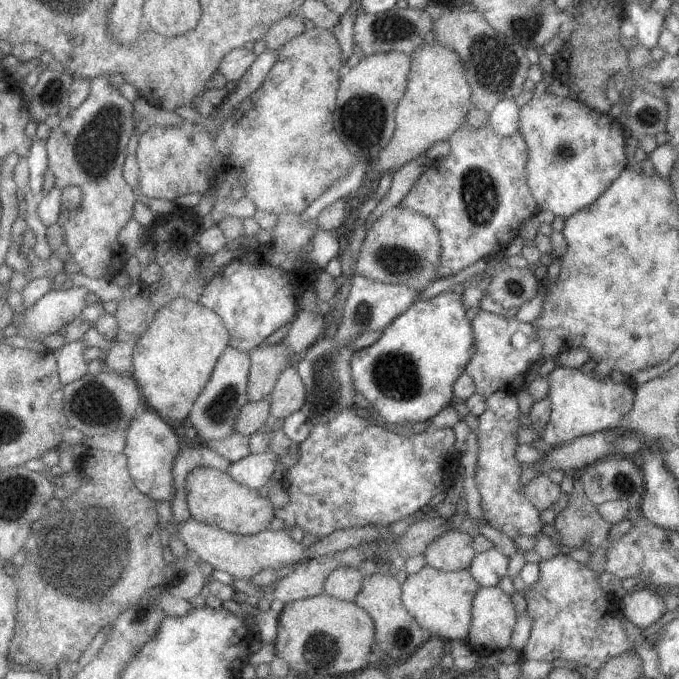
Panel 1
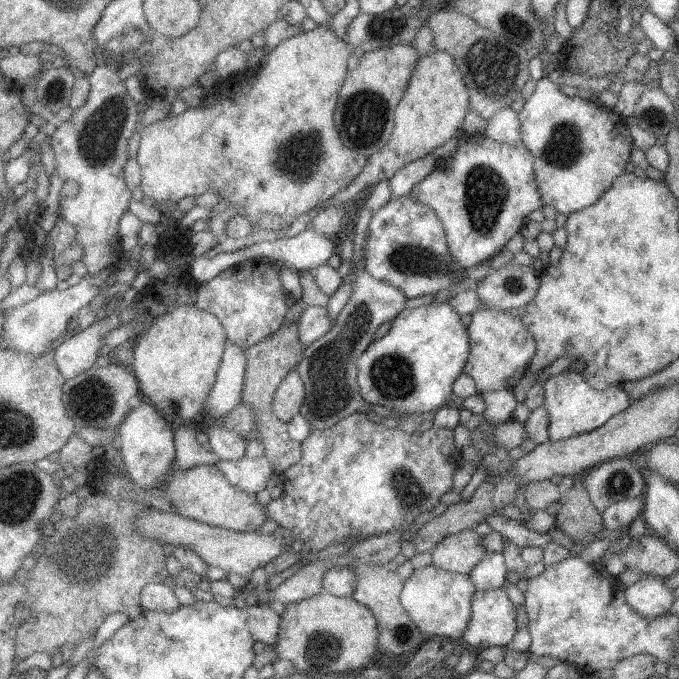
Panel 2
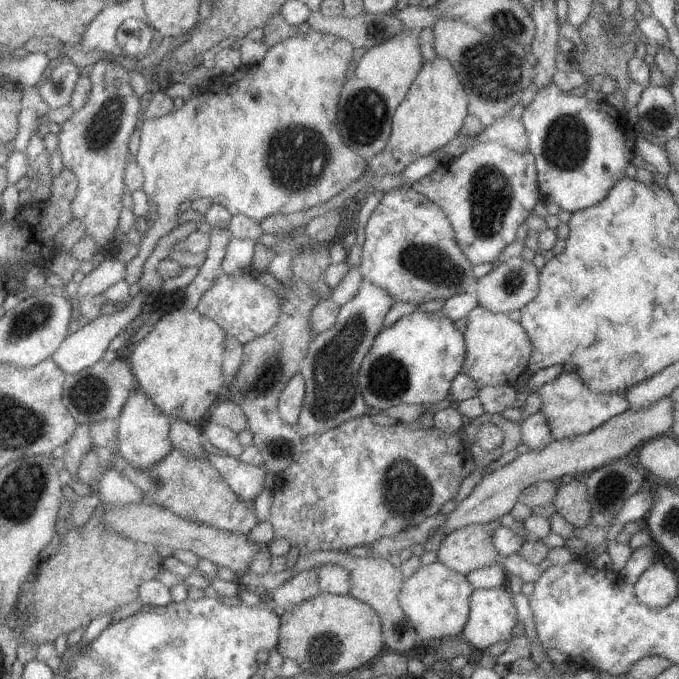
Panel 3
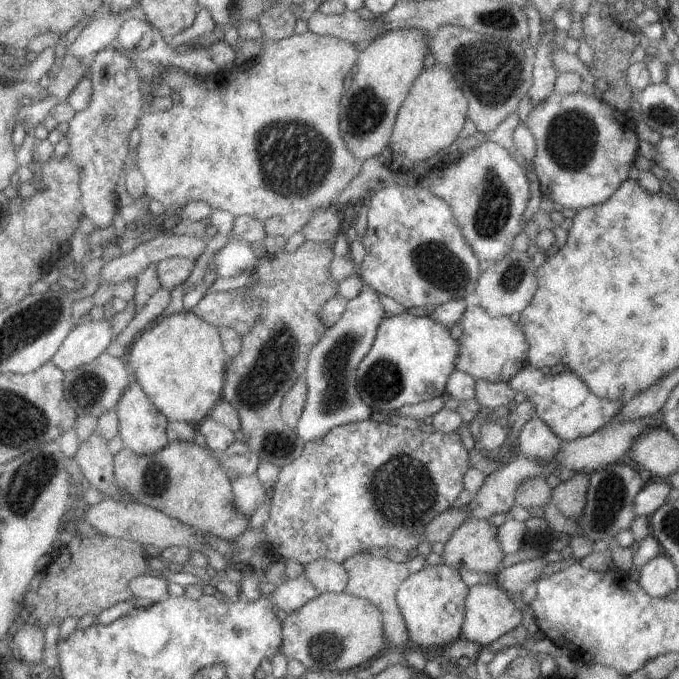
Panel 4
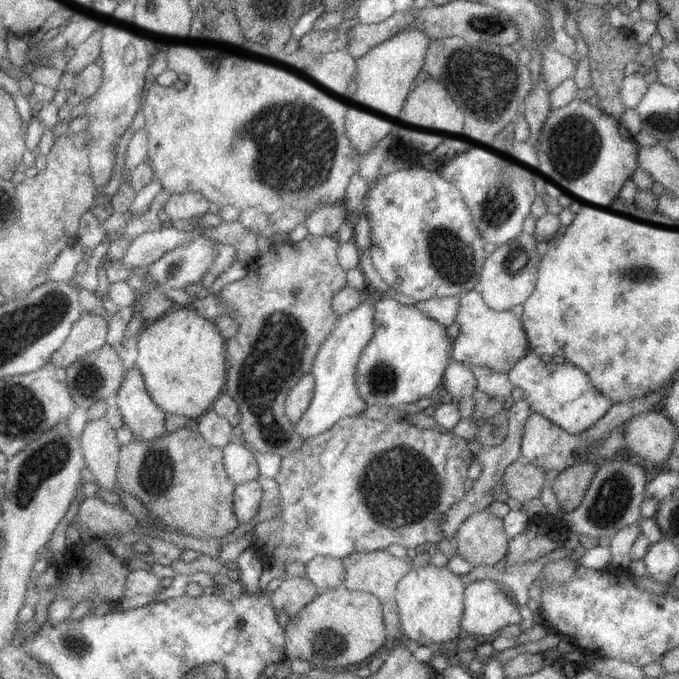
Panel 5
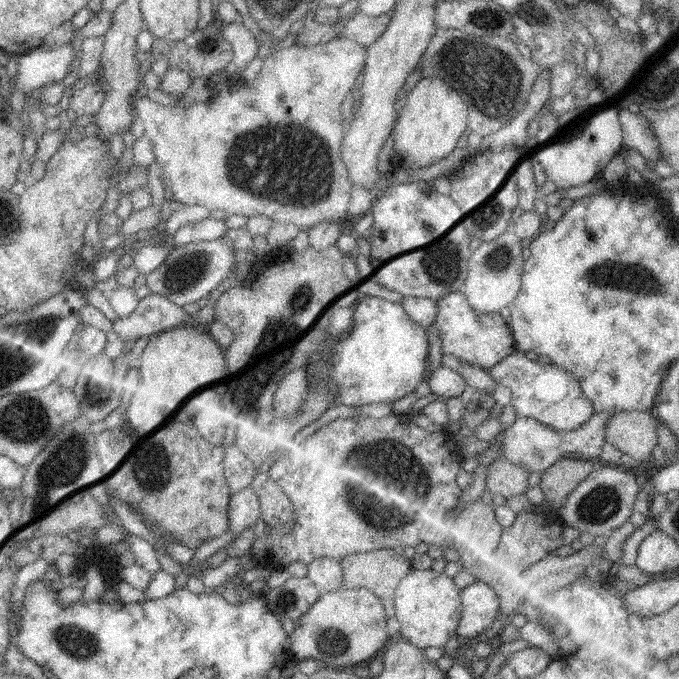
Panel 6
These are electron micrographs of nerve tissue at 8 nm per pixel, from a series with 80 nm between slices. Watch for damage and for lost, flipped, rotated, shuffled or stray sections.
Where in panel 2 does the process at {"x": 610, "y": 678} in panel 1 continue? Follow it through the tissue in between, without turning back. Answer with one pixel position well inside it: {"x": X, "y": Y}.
{"x": 630, "y": 671}

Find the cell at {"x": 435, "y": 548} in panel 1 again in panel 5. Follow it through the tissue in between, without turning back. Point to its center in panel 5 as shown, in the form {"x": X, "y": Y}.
{"x": 482, "y": 540}

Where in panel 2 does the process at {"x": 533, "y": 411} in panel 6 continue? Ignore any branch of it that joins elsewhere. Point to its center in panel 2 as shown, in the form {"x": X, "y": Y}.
{"x": 573, "y": 407}

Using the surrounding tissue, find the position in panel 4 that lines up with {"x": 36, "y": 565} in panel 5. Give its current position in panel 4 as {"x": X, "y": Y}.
{"x": 36, "y": 566}

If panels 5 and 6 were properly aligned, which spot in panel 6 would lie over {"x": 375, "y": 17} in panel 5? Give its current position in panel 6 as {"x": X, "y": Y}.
{"x": 377, "y": 7}

